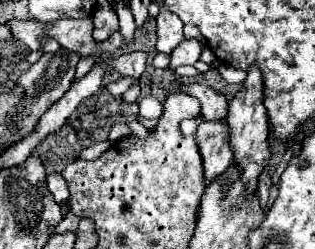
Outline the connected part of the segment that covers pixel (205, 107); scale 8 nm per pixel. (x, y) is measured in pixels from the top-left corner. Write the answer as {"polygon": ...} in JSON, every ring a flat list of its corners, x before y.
{"polygon":[[192,83,192,85,184,85,178,89,178,93,188,93,192,97,196,97,202,105,202,117,208,121,222,121,226,119,228,113,228,101,224,95,216,93,212,87,202,85,202,83]]}

